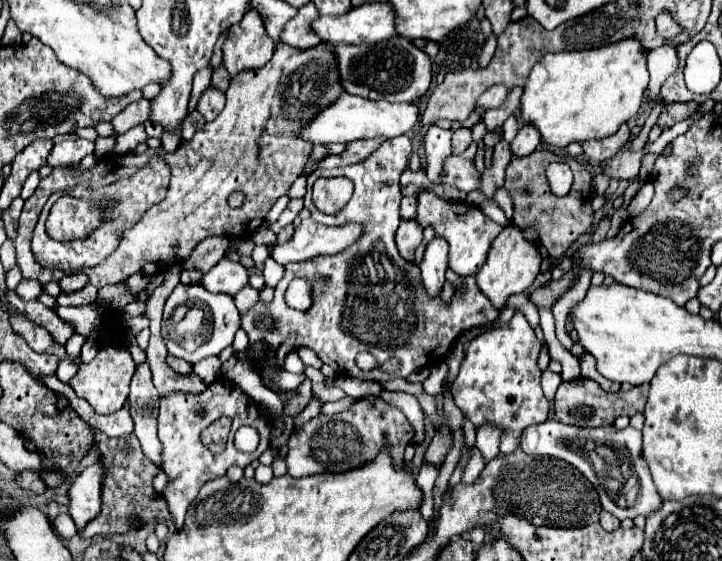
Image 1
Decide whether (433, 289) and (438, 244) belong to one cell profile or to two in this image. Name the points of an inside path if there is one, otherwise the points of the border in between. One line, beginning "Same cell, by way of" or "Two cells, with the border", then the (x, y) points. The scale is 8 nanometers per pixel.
Same cell, by way of (431, 274)

